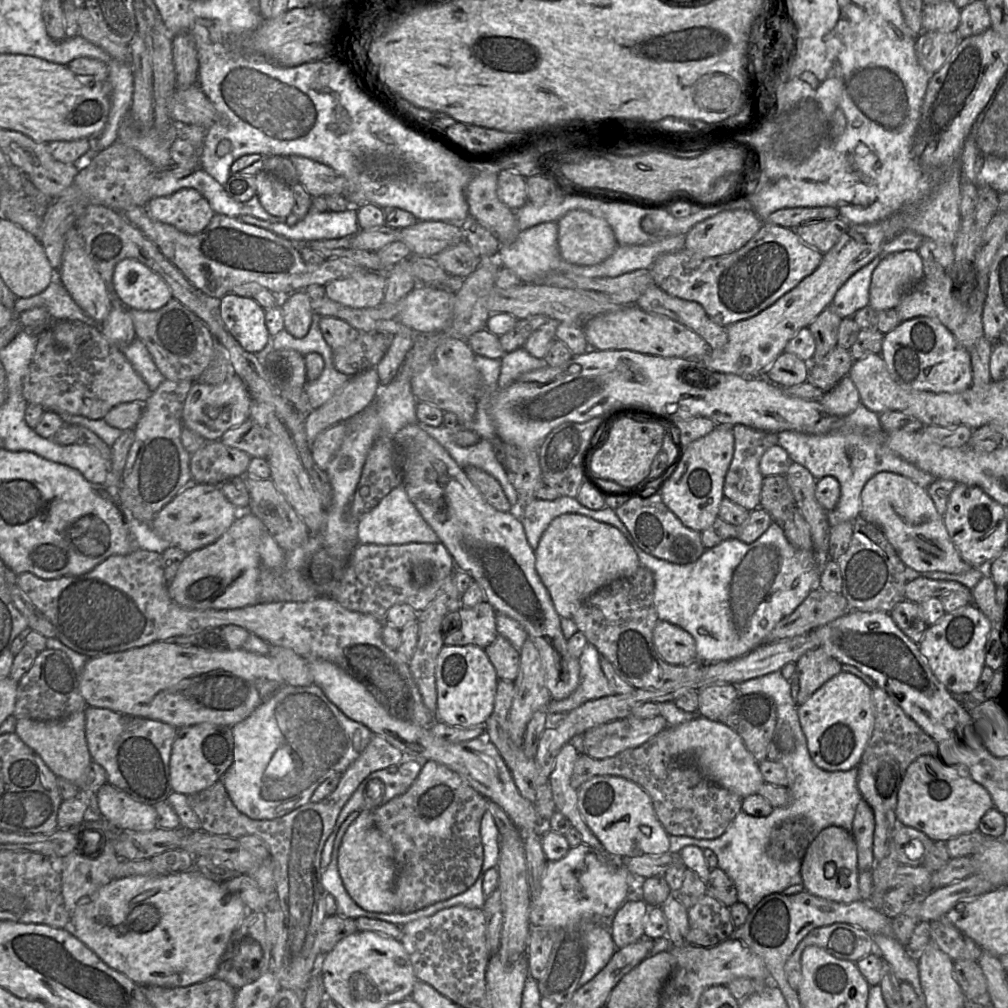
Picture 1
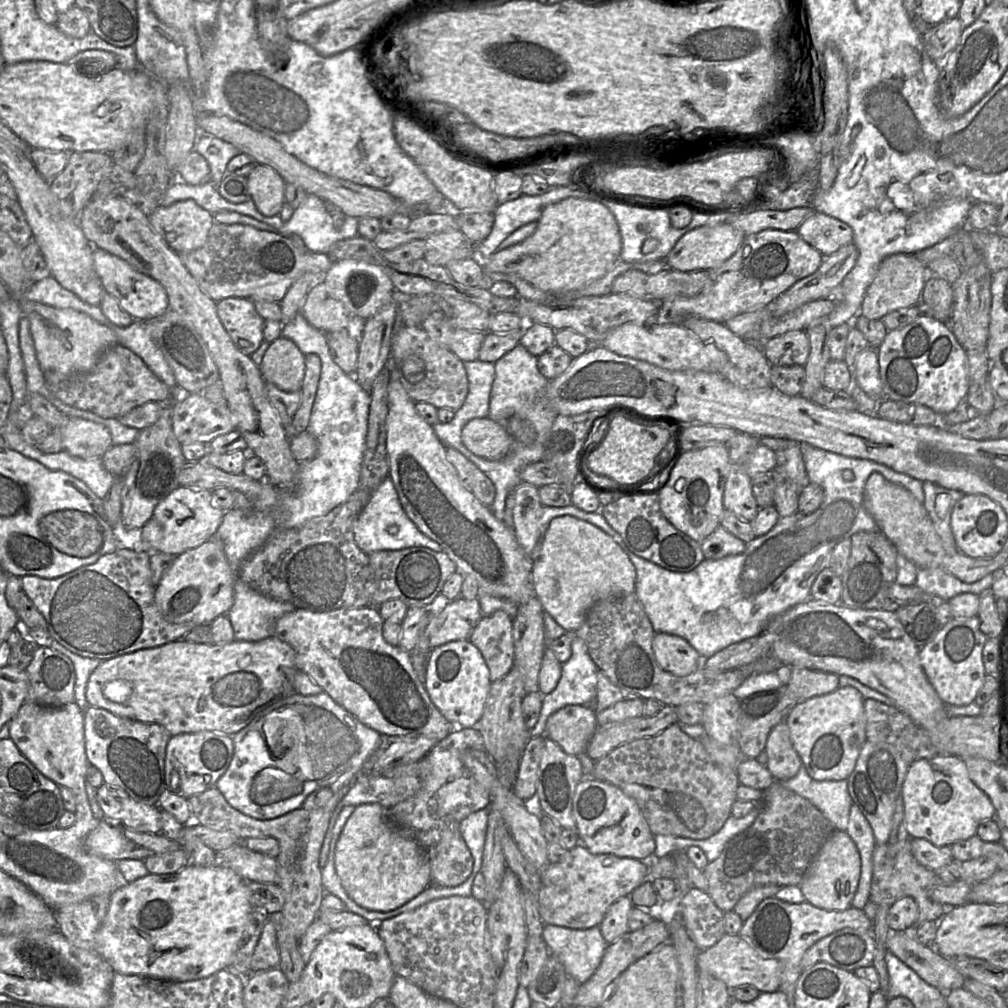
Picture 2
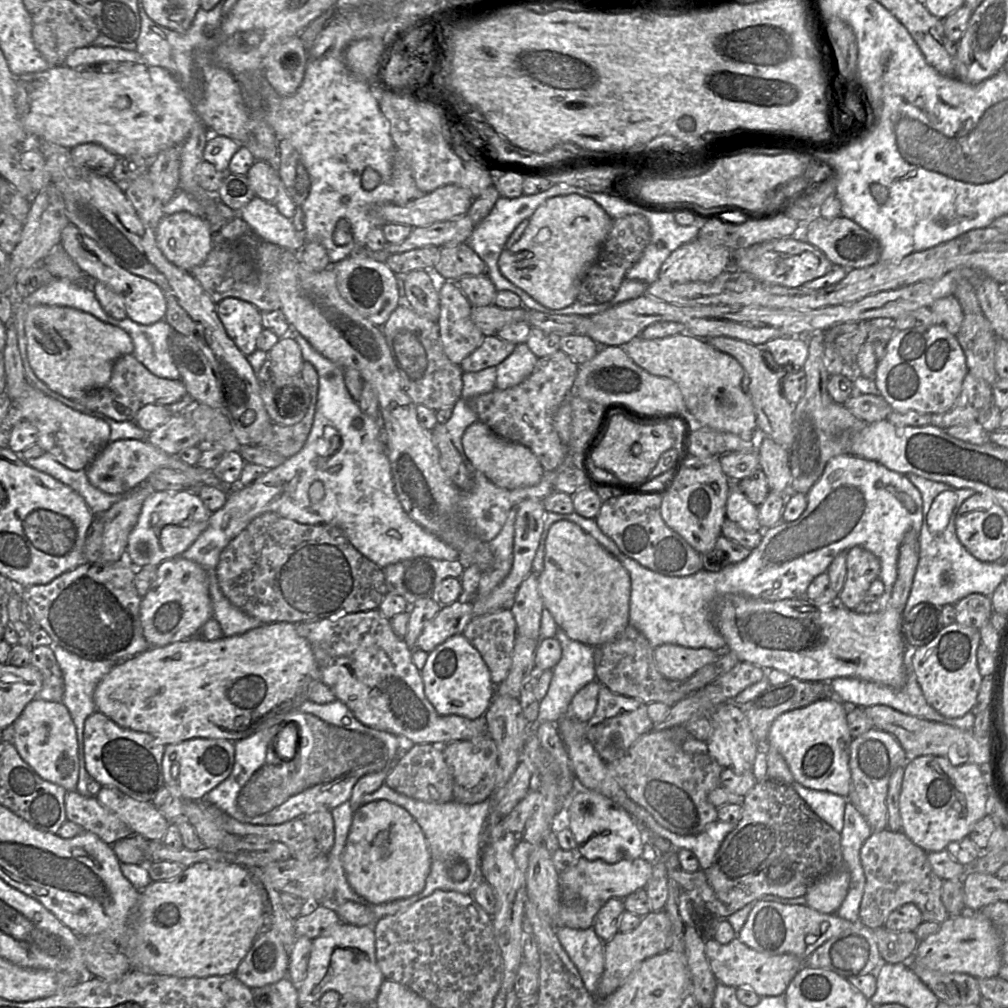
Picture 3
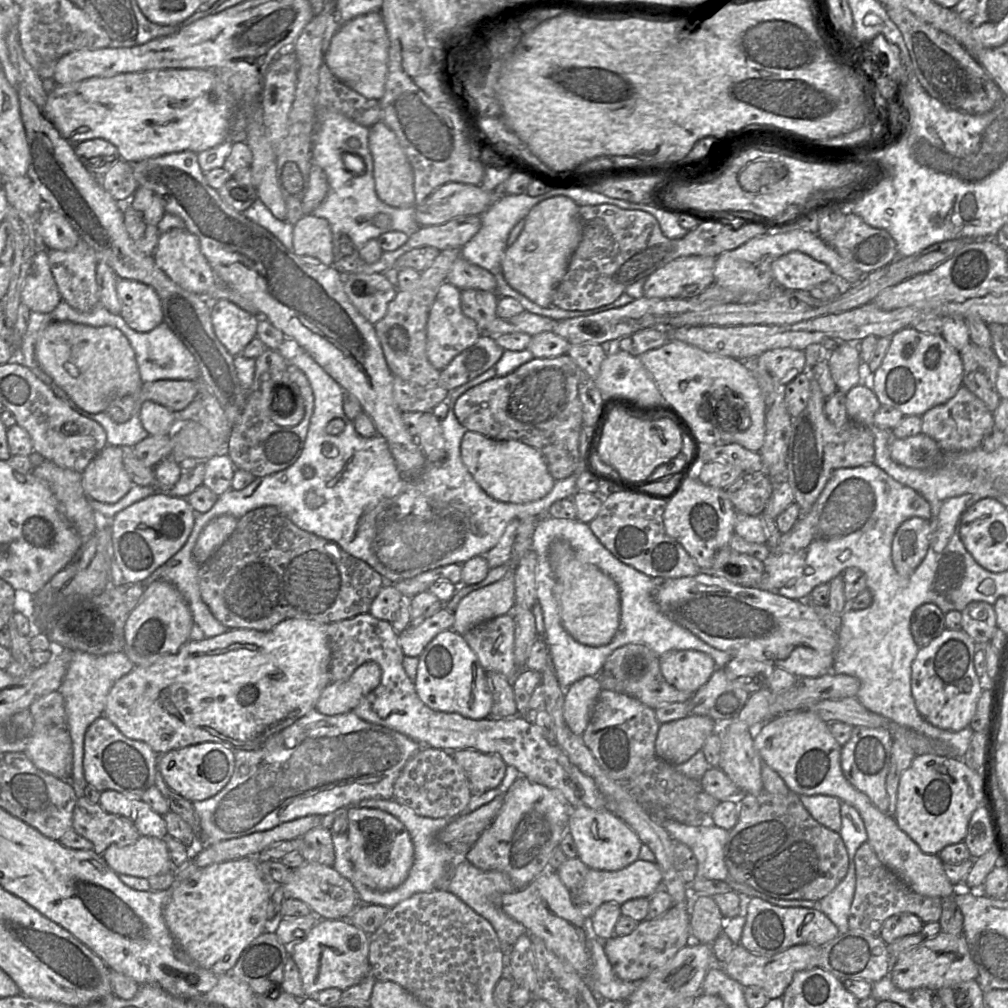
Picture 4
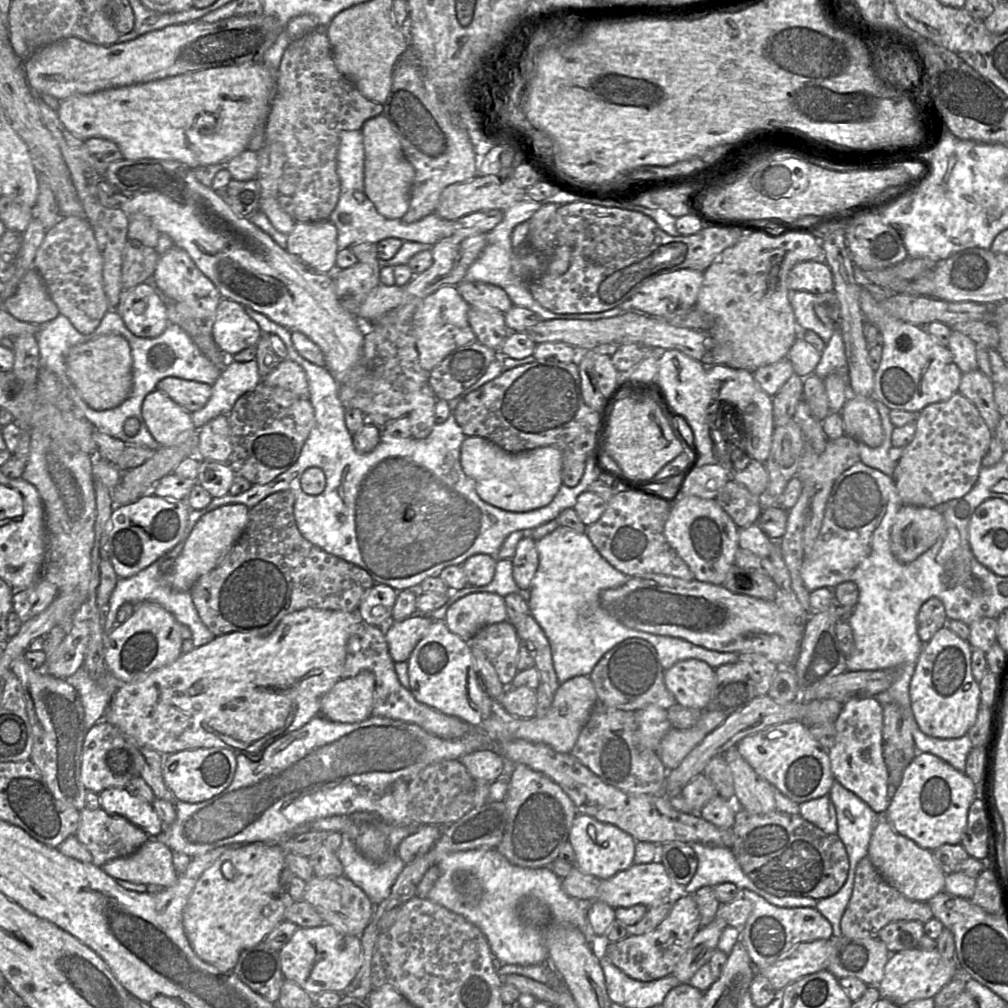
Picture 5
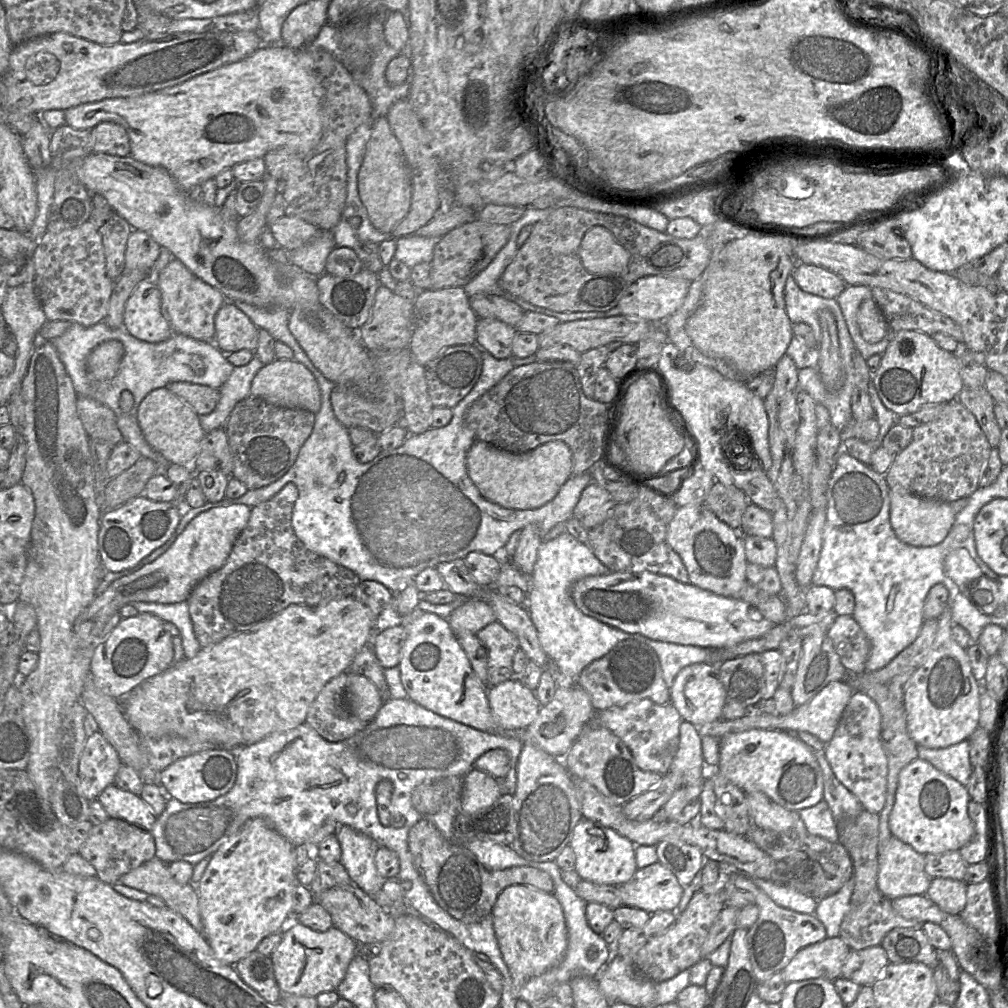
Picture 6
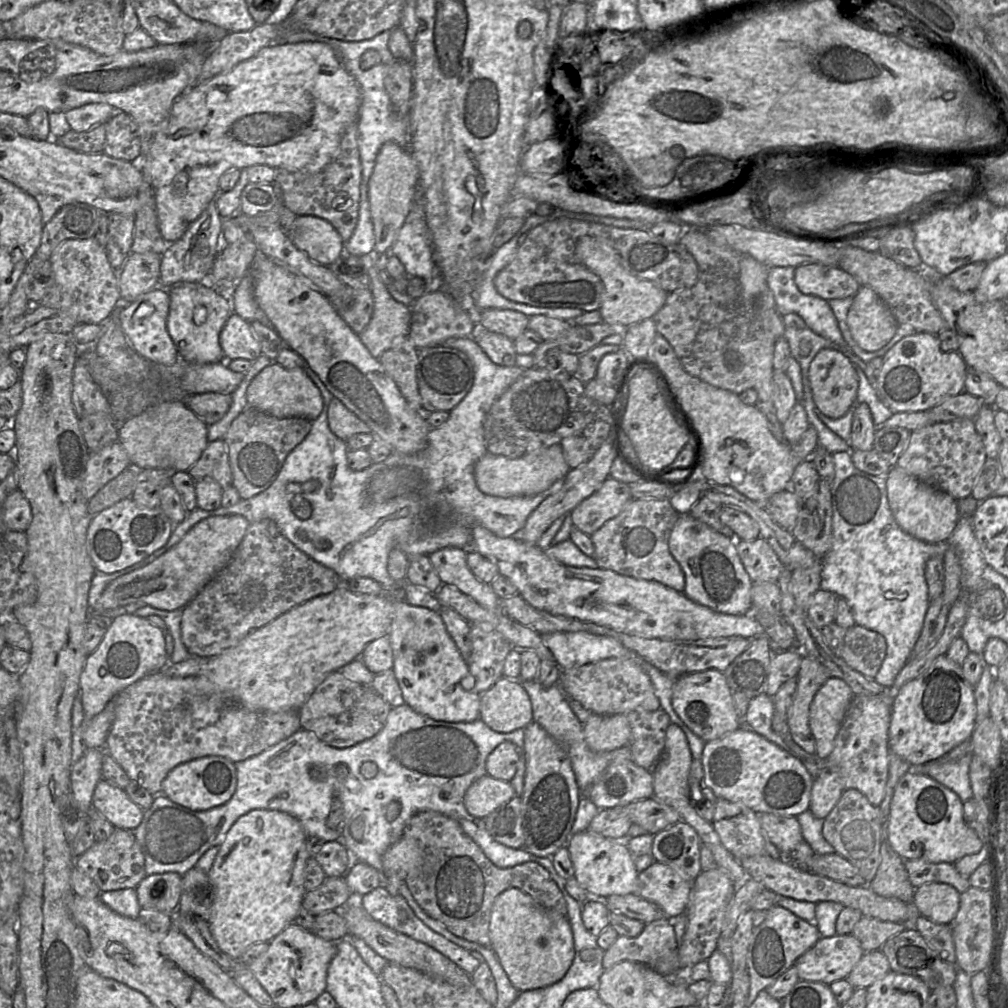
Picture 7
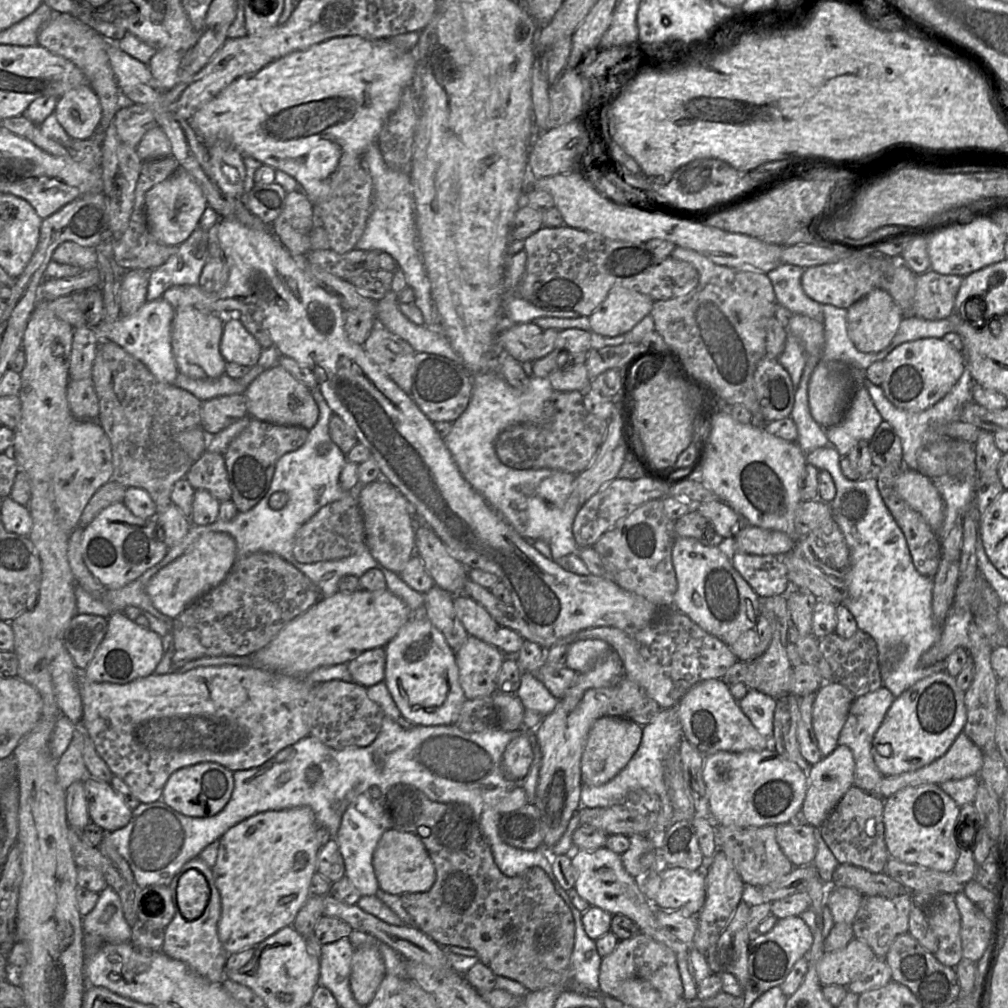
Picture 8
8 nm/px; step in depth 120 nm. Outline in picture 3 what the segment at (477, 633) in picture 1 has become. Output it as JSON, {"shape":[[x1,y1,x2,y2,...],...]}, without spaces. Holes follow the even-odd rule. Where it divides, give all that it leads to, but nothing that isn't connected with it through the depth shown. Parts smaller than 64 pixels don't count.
{"shape":[[456,601,442,606,439,613,427,623,417,639,416,648,430,653,450,637,463,634,474,618,473,601]]}

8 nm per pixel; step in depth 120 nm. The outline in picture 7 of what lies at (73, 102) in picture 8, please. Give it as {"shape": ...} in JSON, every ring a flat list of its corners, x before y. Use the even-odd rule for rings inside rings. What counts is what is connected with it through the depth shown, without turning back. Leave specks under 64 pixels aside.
{"shape":[[103,102,87,103,65,111,65,117,71,130,85,132,92,127,109,120,117,110]]}

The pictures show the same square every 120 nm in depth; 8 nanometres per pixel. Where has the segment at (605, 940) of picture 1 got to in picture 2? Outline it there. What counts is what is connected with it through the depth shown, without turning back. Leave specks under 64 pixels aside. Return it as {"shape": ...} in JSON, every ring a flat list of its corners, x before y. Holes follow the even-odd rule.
{"shape":[[545,925,542,933,550,955,554,955,564,965,567,975,571,975,579,984,588,981,597,971,608,944,602,936,599,926,589,929,571,929,555,925]]}

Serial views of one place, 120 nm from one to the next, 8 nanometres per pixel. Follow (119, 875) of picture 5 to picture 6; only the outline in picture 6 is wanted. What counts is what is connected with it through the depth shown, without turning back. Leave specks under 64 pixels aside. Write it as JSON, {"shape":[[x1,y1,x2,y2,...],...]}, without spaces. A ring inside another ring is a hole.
{"shape":[[154,856,121,876,119,883,160,897,168,908,179,913,197,932,203,934,196,887,191,882,176,882,168,870,168,864]]}

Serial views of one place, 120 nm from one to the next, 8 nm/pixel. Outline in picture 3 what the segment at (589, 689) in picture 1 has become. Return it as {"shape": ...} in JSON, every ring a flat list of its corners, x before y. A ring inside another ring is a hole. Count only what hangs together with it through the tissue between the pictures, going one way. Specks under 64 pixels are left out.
{"shape":[[559,627,555,638,560,642,562,657,552,669,553,677,548,692,540,702,538,718,530,724,529,732,537,732,539,726,545,722,556,724,570,713,570,705,575,694,584,686,596,680,594,648,570,639]]}

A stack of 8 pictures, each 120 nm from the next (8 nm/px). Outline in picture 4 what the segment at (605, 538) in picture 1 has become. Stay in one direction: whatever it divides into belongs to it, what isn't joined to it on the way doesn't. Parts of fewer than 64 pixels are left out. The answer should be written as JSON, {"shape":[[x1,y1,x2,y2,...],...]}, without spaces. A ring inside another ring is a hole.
{"shape":[[557,539,551,544,548,558,564,629,583,645,600,647,609,644,620,625,621,602,616,582,598,567,582,562,564,539]]}

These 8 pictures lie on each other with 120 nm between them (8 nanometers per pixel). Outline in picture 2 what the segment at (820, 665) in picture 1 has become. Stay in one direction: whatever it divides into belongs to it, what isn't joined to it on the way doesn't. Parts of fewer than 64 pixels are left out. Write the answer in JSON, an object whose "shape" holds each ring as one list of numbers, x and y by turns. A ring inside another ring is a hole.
{"shape":[[794,666,791,667,791,677,787,686,802,702,837,690,839,676,833,673]]}

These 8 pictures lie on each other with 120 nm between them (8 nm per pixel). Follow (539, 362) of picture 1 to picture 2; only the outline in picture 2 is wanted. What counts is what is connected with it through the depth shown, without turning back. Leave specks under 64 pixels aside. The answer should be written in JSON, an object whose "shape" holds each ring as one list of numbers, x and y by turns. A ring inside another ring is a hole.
{"shape":[[518,344,510,352,500,358,495,364,495,378,490,393,488,417,502,418,502,413,515,412,519,417,528,421,536,430,544,446,544,455,547,440,557,413,550,406,547,397,549,380,538,369,538,358,532,355,523,345]]}

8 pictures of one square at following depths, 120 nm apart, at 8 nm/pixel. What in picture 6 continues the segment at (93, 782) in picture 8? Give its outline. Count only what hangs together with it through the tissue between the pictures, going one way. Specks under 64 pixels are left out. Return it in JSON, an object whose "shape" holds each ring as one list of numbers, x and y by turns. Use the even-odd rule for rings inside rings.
{"shape":[[112,784,98,795,97,800,109,817,125,820,149,832,152,830,157,817,139,795]]}

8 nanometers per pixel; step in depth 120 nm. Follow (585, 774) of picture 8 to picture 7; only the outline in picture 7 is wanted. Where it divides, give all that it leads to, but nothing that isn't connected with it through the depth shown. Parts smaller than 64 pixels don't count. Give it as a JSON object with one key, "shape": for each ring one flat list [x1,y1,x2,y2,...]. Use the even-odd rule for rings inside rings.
{"shape":[[592,714,583,725,585,740,595,752,611,752,628,746,630,724,625,715]]}

